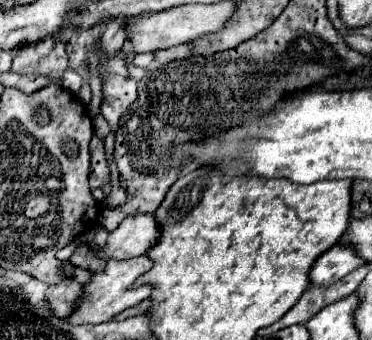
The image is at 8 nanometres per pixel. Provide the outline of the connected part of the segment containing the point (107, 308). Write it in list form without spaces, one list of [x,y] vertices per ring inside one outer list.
[[[148,255],[142,257],[134,257],[134,259],[126,259],[126,261],[118,261],[118,259],[108,259],[108,269],[104,269],[102,273],[94,273],[92,283],[86,285],[86,293],[84,299],[76,305],[74,313],[68,317],[70,323],[104,323],[110,321],[112,315],[118,315],[120,311],[134,307],[136,303],[140,303],[142,299],[146,299],[152,293],[152,287],[146,285],[138,285],[136,287],[136,279],[140,275],[144,275],[150,267],[154,265],[154,261]]]

